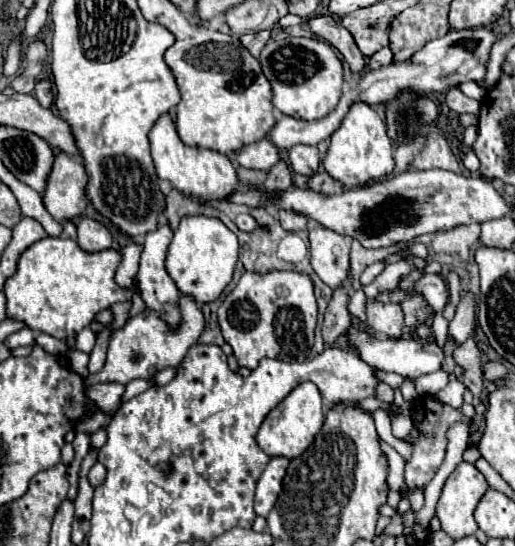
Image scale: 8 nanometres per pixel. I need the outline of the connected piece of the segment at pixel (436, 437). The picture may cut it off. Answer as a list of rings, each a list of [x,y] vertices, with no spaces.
[[[426,395],[426,397],[414,401],[412,407],[414,407],[414,413],[412,413],[412,423],[414,423],[414,425],[412,425],[412,431],[410,431],[408,439],[406,439],[406,441],[412,445],[412,457],[410,457],[410,461],[406,461],[406,469],[404,469],[404,485],[406,485],[404,495],[406,495],[406,491],[424,489],[424,487],[432,481],[432,477],[436,475],[438,467],[440,467],[442,461],[444,461],[444,453],[446,453],[446,445],[448,445],[446,431],[448,431],[454,423],[458,423],[458,421],[468,423],[470,435],[474,435],[474,433],[478,431],[478,425],[476,425],[474,421],[466,419],[460,409],[454,409],[454,407],[450,407],[450,405],[442,403],[442,401],[438,401],[436,397]]]

